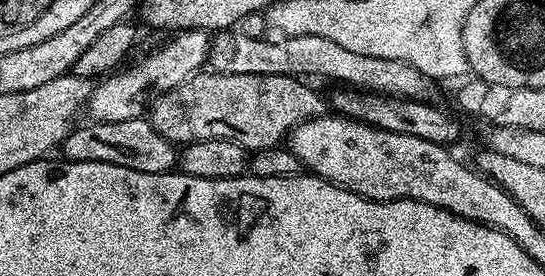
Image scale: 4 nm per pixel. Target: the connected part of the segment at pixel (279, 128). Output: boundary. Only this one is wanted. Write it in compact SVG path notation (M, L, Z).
M200 71L187 82L160 92L157 103L148 104L147 118L166 140L175 145L194 143L199 140L231 140L247 151L273 147L282 142L284 135L306 119L316 118L325 106L324 100L300 78L279 74L223 74Z

